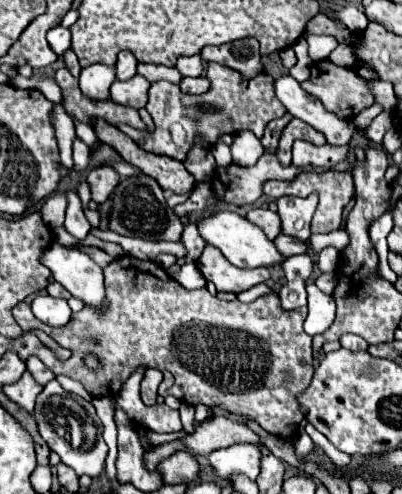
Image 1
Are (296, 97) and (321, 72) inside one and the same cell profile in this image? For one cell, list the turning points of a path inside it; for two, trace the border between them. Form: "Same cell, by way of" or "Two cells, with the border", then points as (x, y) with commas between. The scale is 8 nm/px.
Two cells, with the border (300, 83), (300, 86), (306, 92), (309, 92), (315, 99), (322, 102), (328, 112), (332, 112), (332, 114), (335, 114), (340, 119), (351, 120)

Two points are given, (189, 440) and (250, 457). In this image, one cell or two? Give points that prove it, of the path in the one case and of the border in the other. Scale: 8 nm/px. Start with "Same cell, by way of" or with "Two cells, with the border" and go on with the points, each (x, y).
Two cells, with the border (208, 457), (212, 452), (214, 452), (214, 450), (229, 448), (230, 446), (236, 444), (260, 444)

